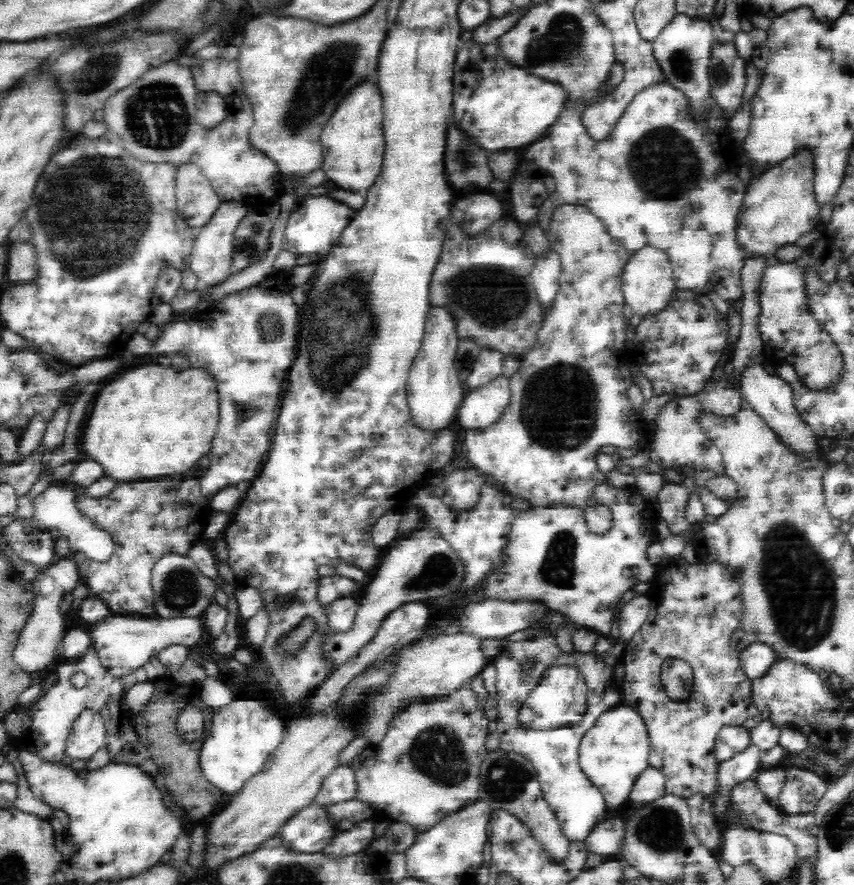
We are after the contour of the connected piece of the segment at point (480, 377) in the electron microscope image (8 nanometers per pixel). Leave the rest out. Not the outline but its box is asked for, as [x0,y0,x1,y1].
[463,349,506,392]

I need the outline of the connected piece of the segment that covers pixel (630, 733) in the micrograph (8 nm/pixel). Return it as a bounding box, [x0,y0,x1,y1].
[578,705,651,813]

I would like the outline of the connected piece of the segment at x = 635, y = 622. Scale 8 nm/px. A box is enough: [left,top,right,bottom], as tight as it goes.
[618,594,652,649]

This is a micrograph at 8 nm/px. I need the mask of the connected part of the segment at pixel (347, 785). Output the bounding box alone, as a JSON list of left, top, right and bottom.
[314,764,356,807]

